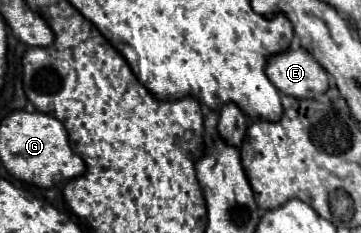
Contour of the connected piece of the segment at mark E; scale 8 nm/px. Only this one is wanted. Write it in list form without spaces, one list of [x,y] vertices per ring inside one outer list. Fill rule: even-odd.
[[[290,49],[270,57],[266,75],[280,93],[296,99],[314,97],[328,91],[326,71],[304,49]]]

